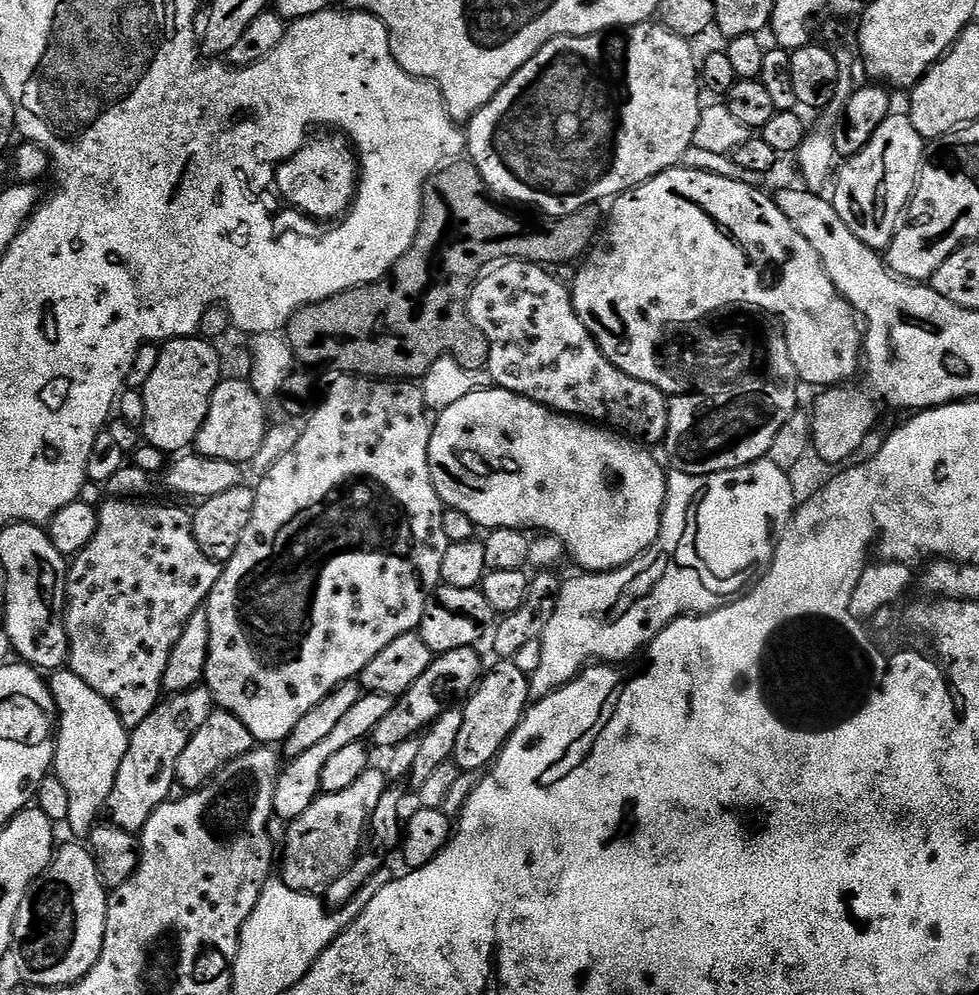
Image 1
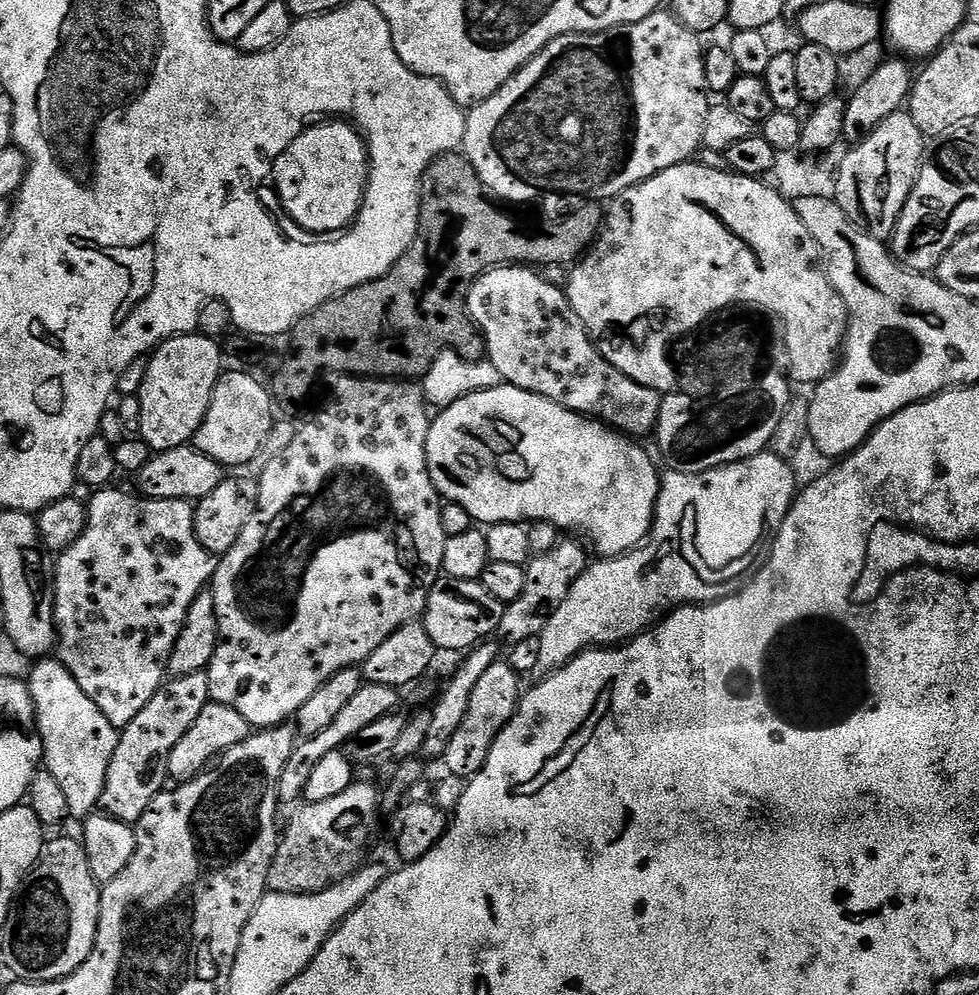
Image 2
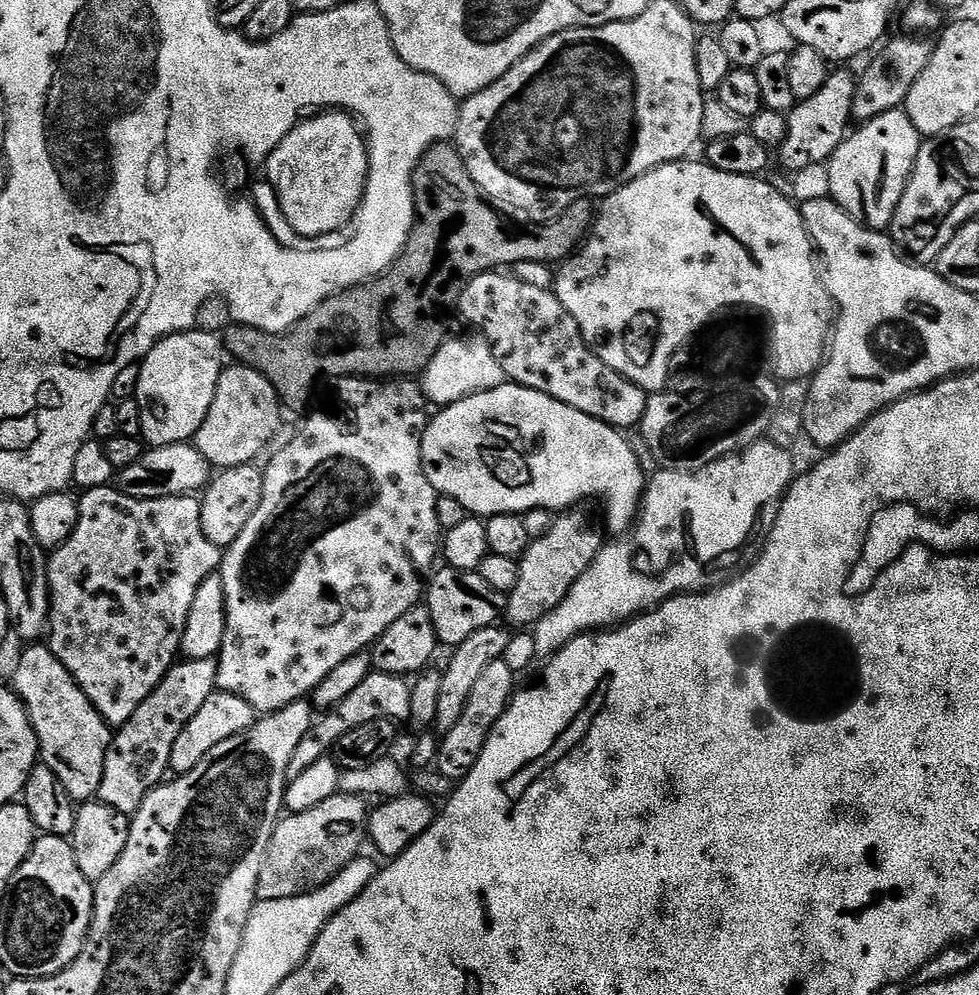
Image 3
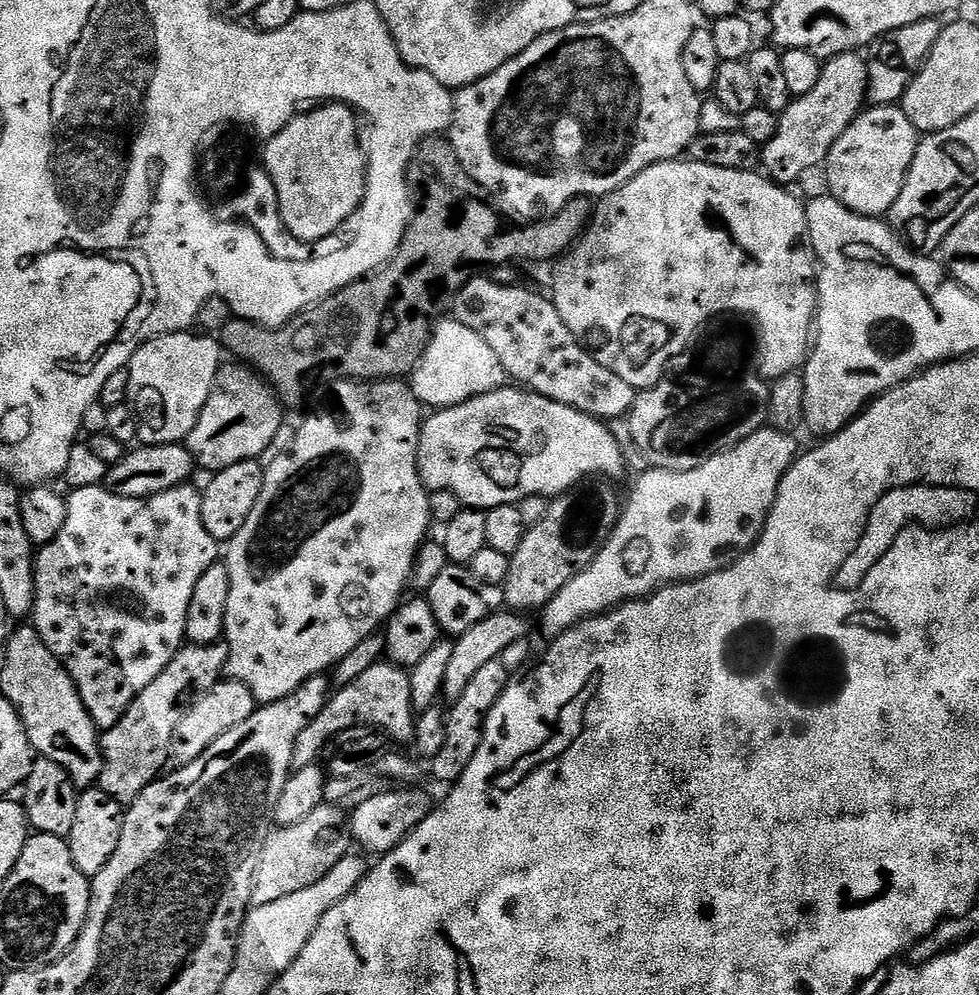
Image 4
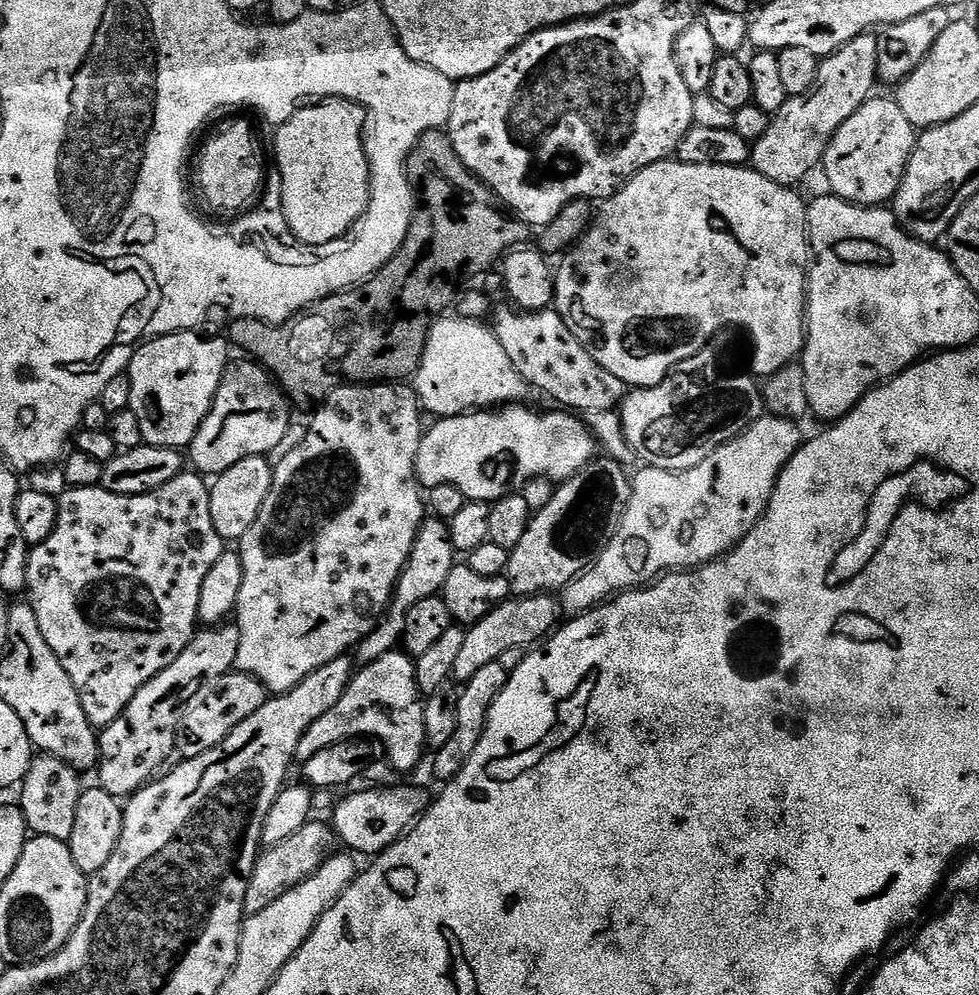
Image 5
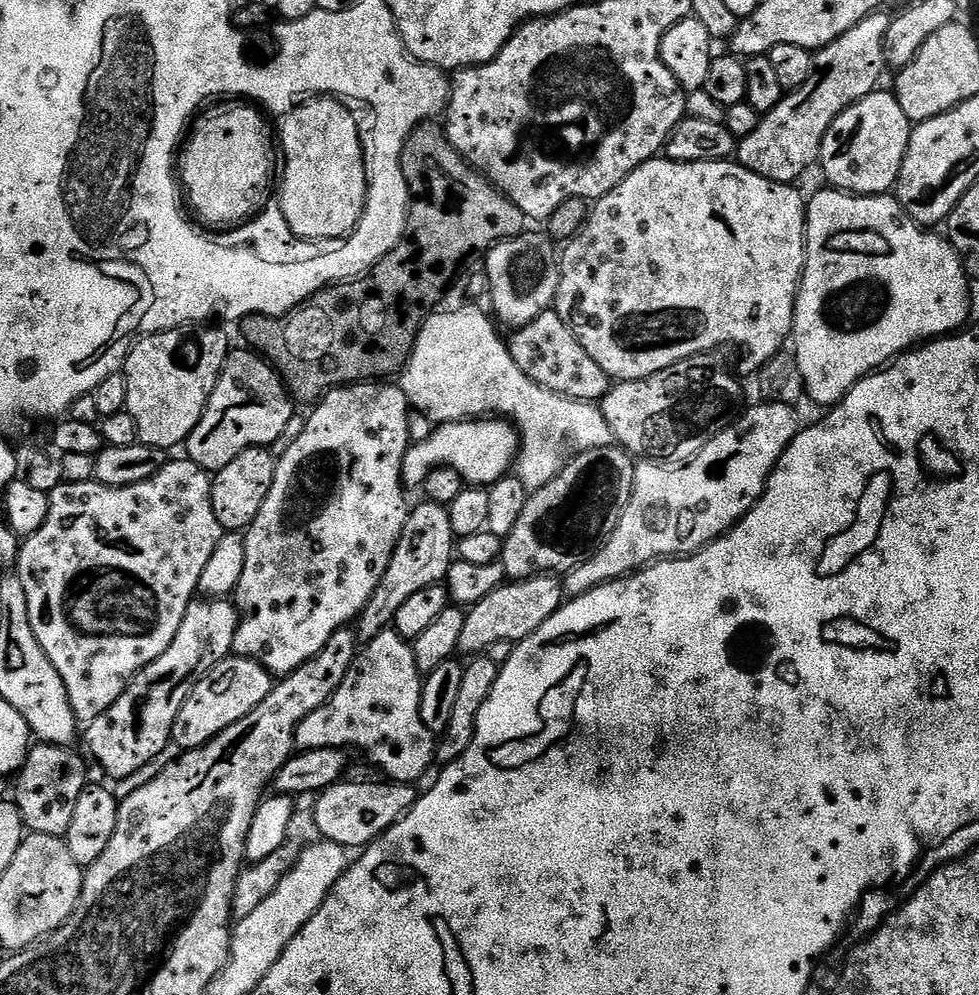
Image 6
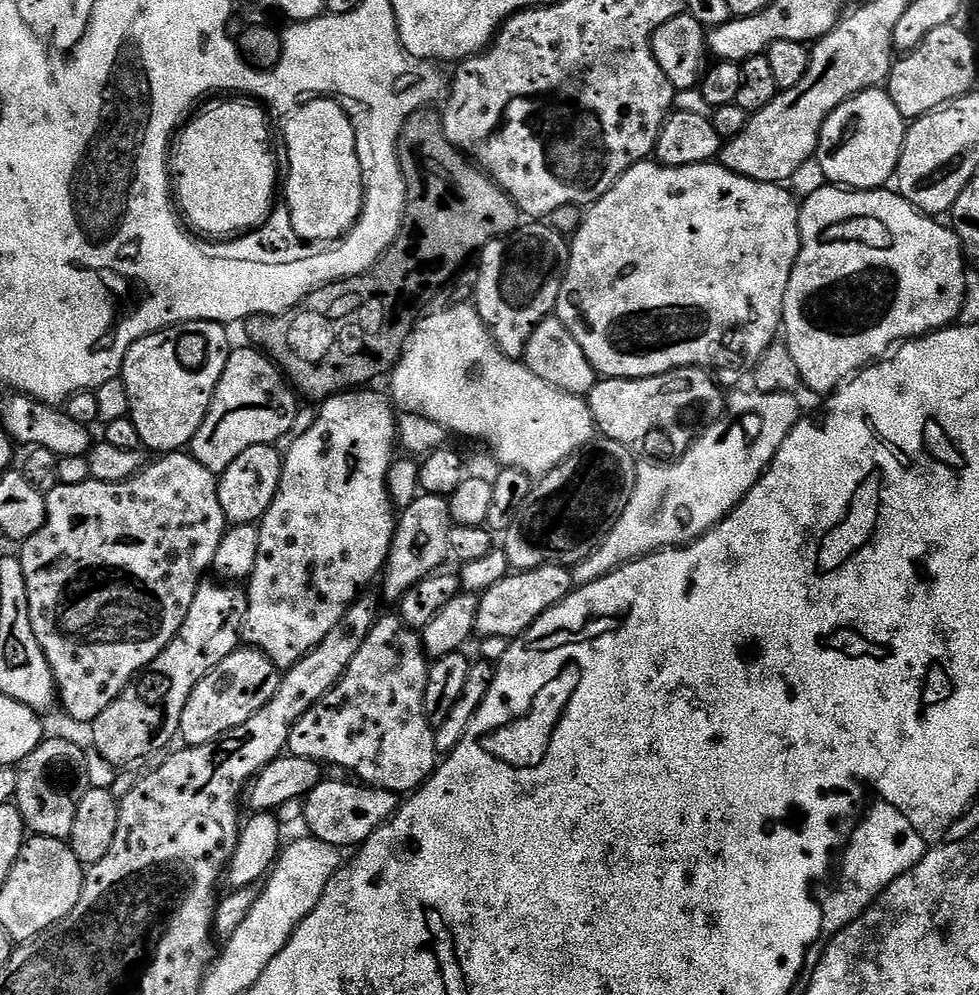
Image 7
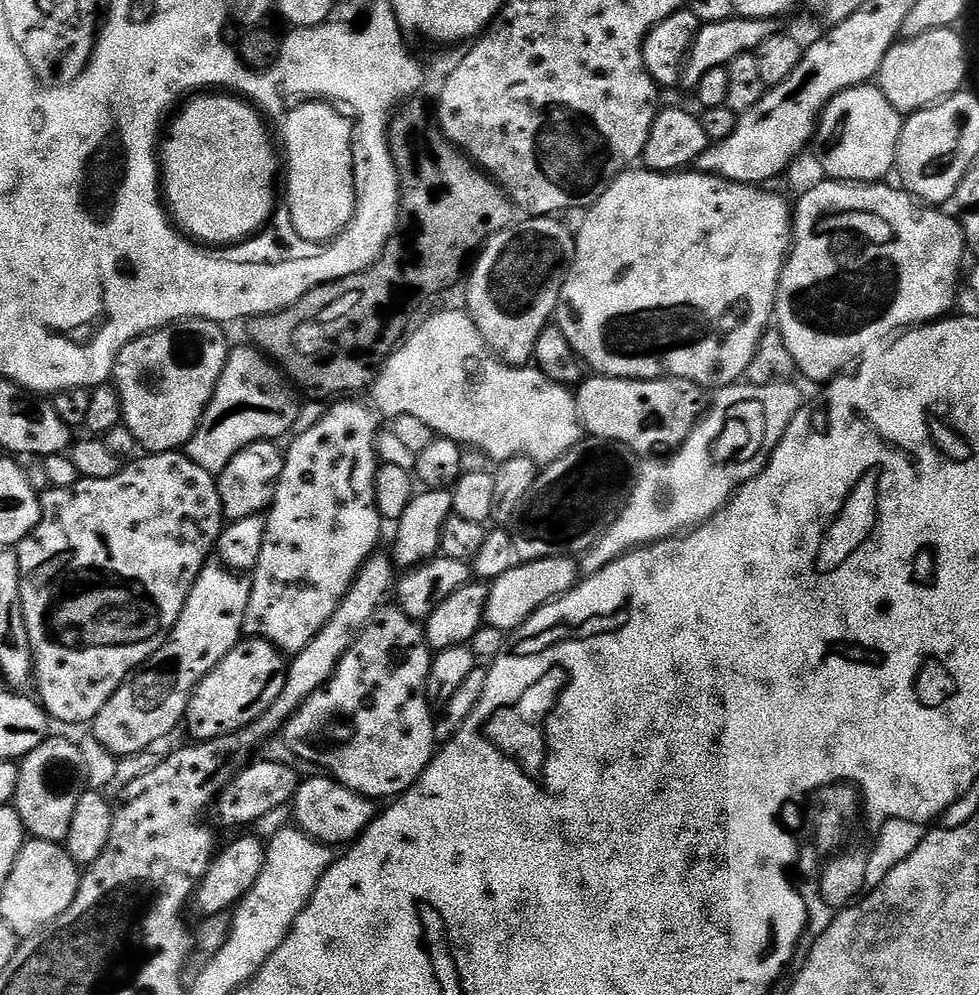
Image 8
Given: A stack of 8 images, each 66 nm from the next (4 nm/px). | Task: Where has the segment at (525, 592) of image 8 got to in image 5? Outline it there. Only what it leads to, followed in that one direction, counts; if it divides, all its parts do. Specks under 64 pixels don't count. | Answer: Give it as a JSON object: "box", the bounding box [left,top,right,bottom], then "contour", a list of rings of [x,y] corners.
{"box":[451,594,558,682],"contour":[[[535,594],[532,596],[517,596],[502,600],[493,606],[480,620],[471,625],[461,635],[460,645],[458,646],[458,658],[454,658],[454,666],[452,667],[451,679],[456,682],[469,680],[482,668],[490,662],[504,658],[511,648],[520,648],[523,644],[527,646],[535,645],[537,642],[543,641],[557,627],[556,608],[558,612],[558,604],[552,601],[553,597],[548,594]]]}

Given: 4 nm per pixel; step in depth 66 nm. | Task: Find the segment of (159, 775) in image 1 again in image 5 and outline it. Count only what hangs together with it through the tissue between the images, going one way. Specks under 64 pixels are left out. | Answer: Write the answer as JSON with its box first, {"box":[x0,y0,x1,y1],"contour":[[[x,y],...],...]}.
{"box":[98,630,236,796],"contour":[[[204,630],[200,637],[197,635],[188,647],[172,657],[161,672],[154,674],[138,690],[138,694],[134,694],[134,698],[130,698],[114,722],[99,729],[98,784],[111,796],[133,796],[165,767],[164,759],[173,755],[176,746],[176,720],[180,717],[180,708],[208,677],[221,676],[235,665],[236,642],[233,633],[216,631],[220,630]]]}

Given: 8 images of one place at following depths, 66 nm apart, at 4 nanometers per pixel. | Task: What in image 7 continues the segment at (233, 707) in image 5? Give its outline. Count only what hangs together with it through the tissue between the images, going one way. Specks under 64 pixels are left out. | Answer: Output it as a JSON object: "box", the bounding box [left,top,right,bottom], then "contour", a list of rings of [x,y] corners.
{"box":[178,646,281,746],"contour":[[[241,646],[235,652],[230,653],[190,694],[186,706],[182,710],[182,722],[178,733],[179,739],[188,746],[202,746],[206,742],[214,742],[222,734],[234,730],[234,726],[242,726],[242,722],[250,722],[280,685],[281,669],[276,667],[274,662],[265,652],[256,648]]]}

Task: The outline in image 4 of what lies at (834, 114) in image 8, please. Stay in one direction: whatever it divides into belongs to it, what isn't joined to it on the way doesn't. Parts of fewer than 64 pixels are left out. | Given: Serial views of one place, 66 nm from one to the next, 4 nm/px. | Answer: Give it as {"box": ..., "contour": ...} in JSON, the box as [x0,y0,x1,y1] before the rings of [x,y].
{"box":[827,106,917,218],"contour":[[[872,106],[861,111],[830,150],[827,191],[860,216],[880,218],[891,213],[914,162],[917,143],[916,127],[906,118],[903,107]]]}

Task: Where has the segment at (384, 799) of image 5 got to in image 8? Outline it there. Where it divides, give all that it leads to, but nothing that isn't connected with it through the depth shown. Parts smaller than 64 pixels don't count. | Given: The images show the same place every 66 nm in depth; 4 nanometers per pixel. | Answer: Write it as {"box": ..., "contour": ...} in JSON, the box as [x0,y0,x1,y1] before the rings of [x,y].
{"box":[290,774,378,846],"contour":[[[316,774],[305,779],[297,788],[290,808],[291,811],[296,811],[297,821],[295,820],[295,823],[301,832],[305,832],[313,840],[318,840],[329,846],[344,843],[347,845],[349,842],[355,841],[356,837],[378,815],[377,805],[368,797],[351,792],[349,788],[344,788],[324,774]]]}

